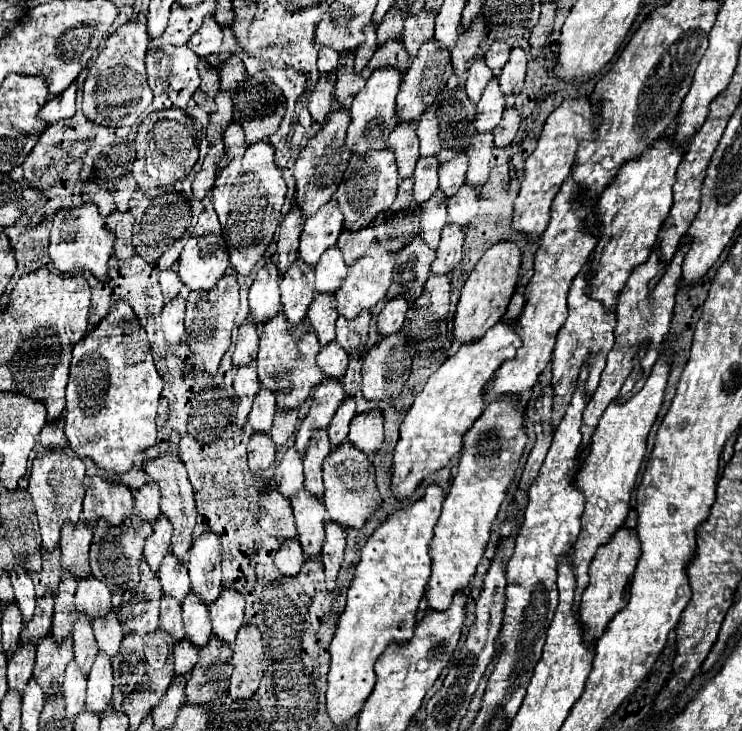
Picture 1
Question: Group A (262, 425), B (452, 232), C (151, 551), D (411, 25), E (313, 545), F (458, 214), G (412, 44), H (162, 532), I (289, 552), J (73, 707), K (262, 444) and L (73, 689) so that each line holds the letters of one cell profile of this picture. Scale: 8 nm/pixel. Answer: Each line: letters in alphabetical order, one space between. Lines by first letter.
A
B
C H
D G
E
F
I
J L
K

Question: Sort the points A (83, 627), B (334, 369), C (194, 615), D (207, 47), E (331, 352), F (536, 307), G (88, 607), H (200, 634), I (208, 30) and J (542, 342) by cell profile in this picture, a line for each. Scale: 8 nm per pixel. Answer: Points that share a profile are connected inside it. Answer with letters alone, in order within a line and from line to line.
A
B E
C H
D I
F J
G

